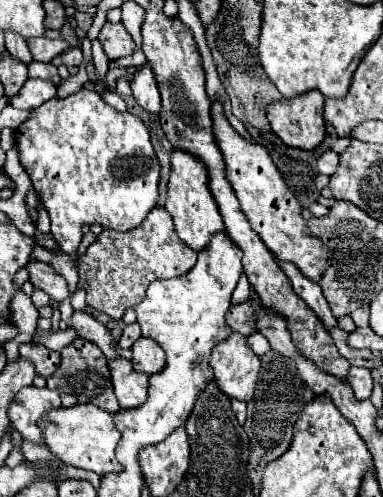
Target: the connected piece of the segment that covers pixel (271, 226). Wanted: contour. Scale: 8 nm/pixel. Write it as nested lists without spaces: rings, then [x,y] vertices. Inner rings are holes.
[[[219,101],[211,105],[211,117],[213,117],[215,141],[225,157],[227,179],[233,185],[235,195],[241,203],[241,209],[247,215],[253,231],[259,233],[259,237],[263,239],[263,243],[269,247],[271,253],[275,253],[283,261],[295,263],[303,275],[307,275],[313,281],[319,281],[319,277],[327,267],[327,247],[319,243],[319,239],[309,235],[307,221],[301,217],[301,205],[285,185],[267,149],[239,137],[235,129],[229,125],[223,113],[223,105]]]

